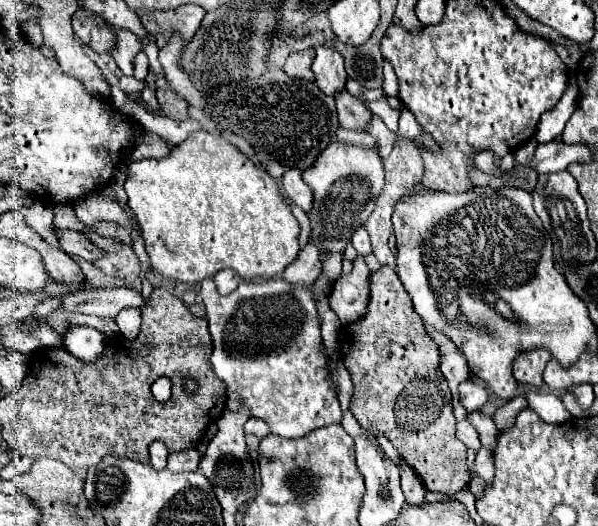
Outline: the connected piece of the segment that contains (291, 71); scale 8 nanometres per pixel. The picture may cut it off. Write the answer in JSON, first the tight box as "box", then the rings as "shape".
{"box":[283,49,315,81],"shape":[[[305,49],[299,53],[291,53],[283,65],[283,71],[289,77],[299,77],[305,81],[313,81],[313,71],[311,71],[311,63],[315,57],[315,49]]]}

